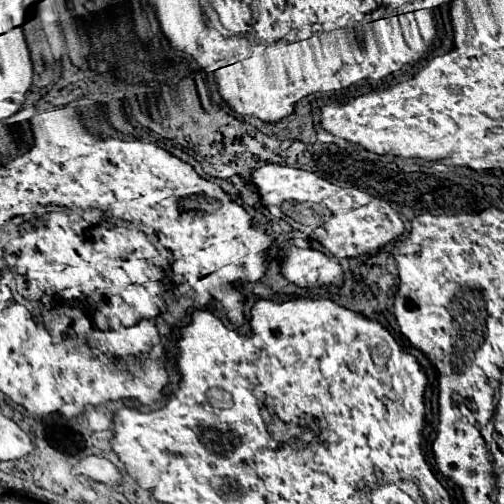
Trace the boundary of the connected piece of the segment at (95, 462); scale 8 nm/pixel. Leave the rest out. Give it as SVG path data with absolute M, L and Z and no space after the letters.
M91 455L91 457L85 457L75 469L73 473L77 475L85 475L93 481L101 481L105 485L115 485L121 481L121 473L117 471L117 467L107 461L105 457L97 457L97 455Z

